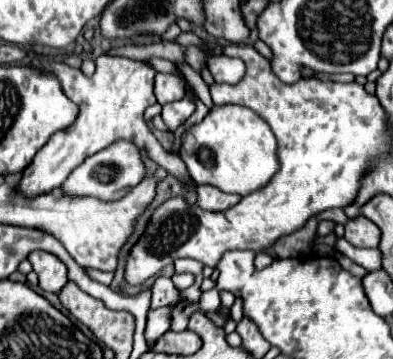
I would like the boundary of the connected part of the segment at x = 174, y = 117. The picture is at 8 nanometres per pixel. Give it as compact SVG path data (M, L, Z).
M189 90L179 102L169 102L163 106L163 120L169 128L169 132L175 132L191 114L195 112L195 96Z

